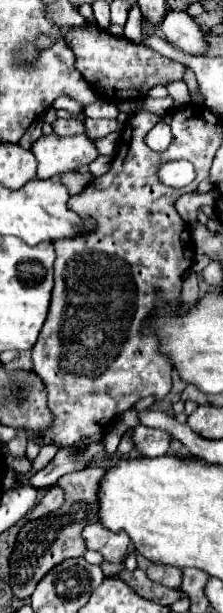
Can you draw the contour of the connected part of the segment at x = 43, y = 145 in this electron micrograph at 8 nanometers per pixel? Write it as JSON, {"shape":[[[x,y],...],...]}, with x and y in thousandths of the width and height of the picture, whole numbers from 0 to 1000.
{"shape":[[[233,215],[215,222],[179,222],[135,245],[170,261],[170,294],[260,290],[287,281],[404,268],[439,254],[430,238],[377,219],[260,222]]]}

